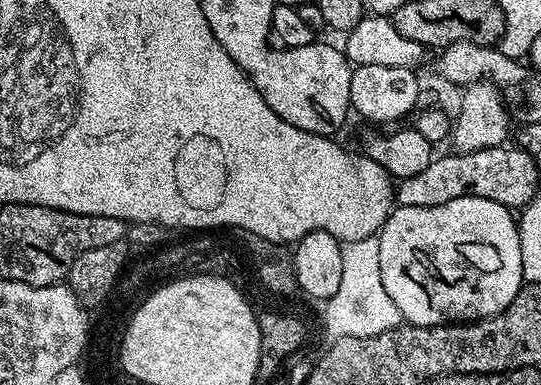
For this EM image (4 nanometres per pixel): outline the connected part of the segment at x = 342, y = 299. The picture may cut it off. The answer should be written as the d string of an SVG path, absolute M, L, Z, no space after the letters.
M375 236L349 240L341 250L341 283L337 294L322 305L323 324L331 338L369 338L390 328L400 327L401 317L397 306L385 294L379 277L379 241Z

